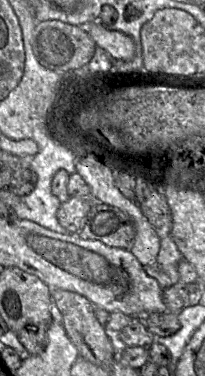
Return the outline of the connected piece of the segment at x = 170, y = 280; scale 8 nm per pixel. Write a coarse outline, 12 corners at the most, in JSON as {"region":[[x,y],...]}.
{"region":[[161,232],[156,261],[145,272],[164,290],[179,282],[183,259],[169,232]]}

